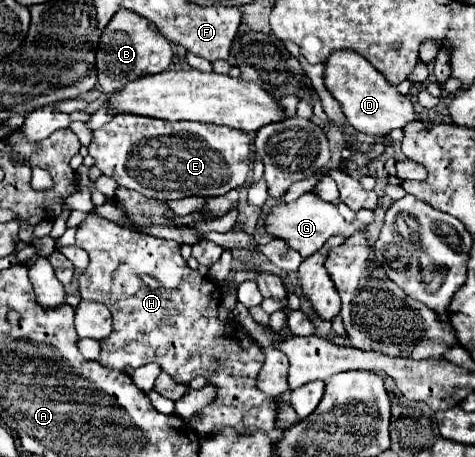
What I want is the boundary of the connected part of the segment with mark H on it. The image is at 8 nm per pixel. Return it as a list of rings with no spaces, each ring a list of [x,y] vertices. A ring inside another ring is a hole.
[[[88,213],[86,221],[78,227],[76,245],[82,247],[90,263],[78,275],[78,291],[82,299],[94,299],[104,303],[114,321],[112,333],[100,341],[102,353],[98,363],[110,369],[126,369],[126,367],[140,367],[146,363],[158,363],[162,371],[166,371],[176,383],[190,383],[194,377],[206,377],[208,385],[216,387],[216,399],[204,407],[198,415],[198,423],[194,431],[200,437],[216,435],[222,427],[232,427],[236,433],[256,433],[264,431],[270,439],[278,437],[276,431],[276,403],[272,397],[264,395],[256,389],[256,373],[264,363],[262,347],[248,335],[248,331],[238,323],[222,323],[218,319],[218,305],[220,305],[220,287],[218,283],[212,285],[208,277],[202,277],[198,271],[192,271],[184,257],[180,255],[180,245],[174,241],[154,239],[136,231],[128,231],[118,227],[116,223]]]

